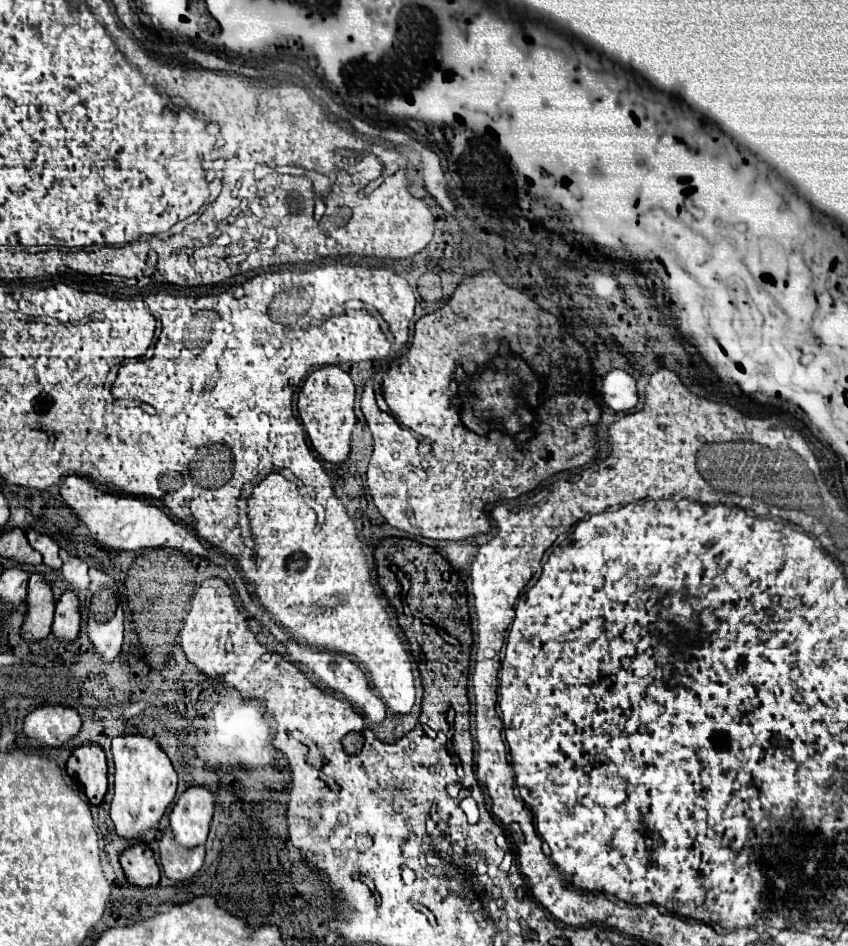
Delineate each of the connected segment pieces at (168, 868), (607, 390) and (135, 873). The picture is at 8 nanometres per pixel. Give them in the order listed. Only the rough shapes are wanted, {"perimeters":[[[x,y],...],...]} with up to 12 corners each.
{"perimeters":[[[160,838],[160,862],[170,880],[188,880],[204,862],[204,846],[174,844]],[[626,370],[602,380],[602,400],[614,412],[638,404],[636,380]],[[144,842],[128,846],[120,864],[134,886],[156,886],[160,868]]]}

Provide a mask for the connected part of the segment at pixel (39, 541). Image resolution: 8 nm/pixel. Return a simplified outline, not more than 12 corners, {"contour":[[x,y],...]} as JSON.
{"contour":[[26,530],[30,546],[44,556],[46,566],[60,568],[58,544],[50,536]]}

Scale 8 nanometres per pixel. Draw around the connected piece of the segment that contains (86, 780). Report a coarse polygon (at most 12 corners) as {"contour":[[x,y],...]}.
{"contour":[[86,742],[66,764],[98,806],[108,788],[106,754]]}

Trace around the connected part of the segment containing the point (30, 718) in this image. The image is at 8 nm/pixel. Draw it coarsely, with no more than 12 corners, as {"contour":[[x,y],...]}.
{"contour":[[44,704],[24,720],[28,738],[62,746],[80,732],[74,708]]}

